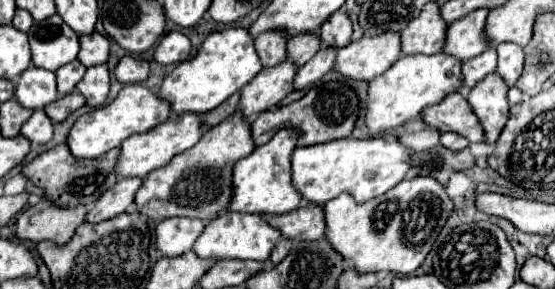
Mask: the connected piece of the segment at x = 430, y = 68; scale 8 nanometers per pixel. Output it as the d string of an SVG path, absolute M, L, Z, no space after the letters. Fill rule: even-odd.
M411 54L401 56L385 74L373 78L369 82L369 98L367 98L367 128L373 136L381 132L389 132L407 120L421 116L427 106L439 104L447 94L461 90L461 62L457 58L449 58L449 54Z

